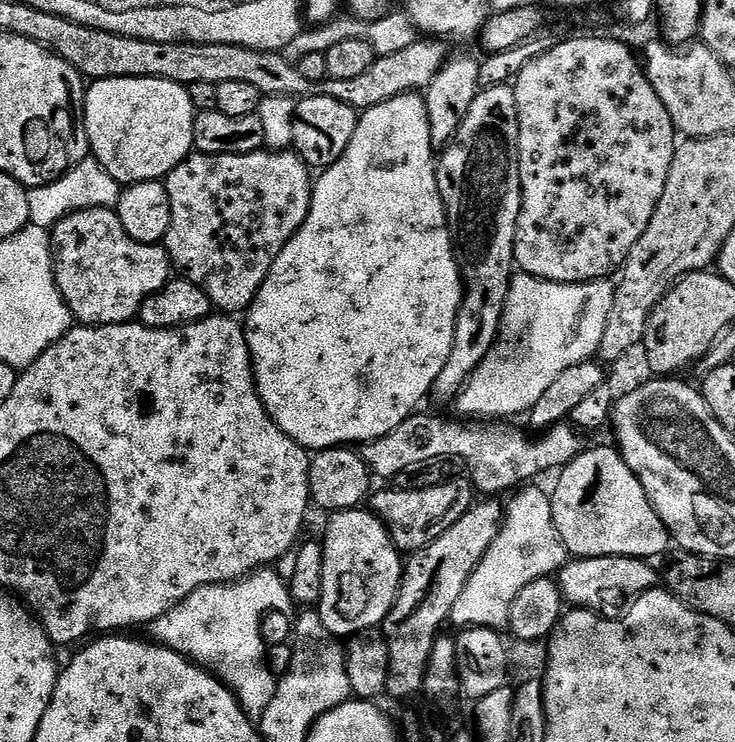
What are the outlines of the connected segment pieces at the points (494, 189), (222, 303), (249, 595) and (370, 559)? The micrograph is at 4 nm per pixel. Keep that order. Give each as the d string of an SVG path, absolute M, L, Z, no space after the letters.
M495 84L476 95L474 106L470 106L470 114L466 114L455 140L443 149L444 157L441 155L438 160L436 181L464 278L464 301L456 319L454 346L430 393L431 399L440 404L451 405L455 401L500 335L500 320L516 263L514 242L520 213L519 129L515 87Z
M261 150L258 152L238 154L237 156L193 154L179 164L166 178L166 187L168 197L170 198L170 230L166 237L166 247L168 257L172 259L173 269L183 279L194 282L194 286L201 288L206 294L206 298L210 298L213 309L219 310L224 314L240 314L247 310L254 302L254 298L258 294L264 279L270 274L270 270L274 266L278 254L282 254L284 247L292 241L294 233L303 226L304 220L307 218L308 211L312 205L314 176L308 165L305 164L304 159L301 156L297 156L295 151L292 150Z
M265 566L242 580L199 588L146 628L155 643L182 654L221 680L236 695L245 714L253 718L266 714L278 683L277 673L272 673L268 665L270 652L263 638L264 616L270 612L288 614L294 608L289 581L276 570Z
M371 510L337 512L329 519L328 529L322 535L322 545L324 565L318 611L328 633L333 638L351 638L357 632L379 629L396 605L402 579L402 556L392 543L388 528Z

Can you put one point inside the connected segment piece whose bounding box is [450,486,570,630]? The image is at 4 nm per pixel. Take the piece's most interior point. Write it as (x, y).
(528, 548)

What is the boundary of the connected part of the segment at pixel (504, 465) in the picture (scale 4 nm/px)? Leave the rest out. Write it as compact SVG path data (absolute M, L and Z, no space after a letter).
M413 414L406 422L402 422L402 426L378 441L381 448L376 456L376 464L374 460L374 472L379 479L381 476L391 481L398 474L411 468L420 468L423 464L459 462L466 469L477 493L485 492L485 497L496 498L499 492L511 493L535 481L532 480L535 476L551 468L563 470L582 451L581 433L568 422L555 424L543 434L532 437L511 428L508 422L465 422L460 418L443 420L440 416L420 415Z

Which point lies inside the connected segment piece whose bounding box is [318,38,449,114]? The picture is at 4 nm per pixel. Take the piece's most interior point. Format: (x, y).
(409, 71)

